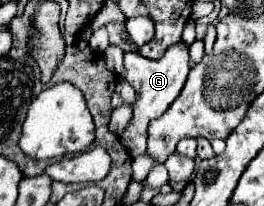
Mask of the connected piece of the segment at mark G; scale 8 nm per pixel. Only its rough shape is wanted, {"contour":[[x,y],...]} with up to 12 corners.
{"contour":[[189,49],[163,59],[125,53],[121,79],[137,91],[133,117],[119,135],[131,157],[147,153],[147,125],[177,99]]}

